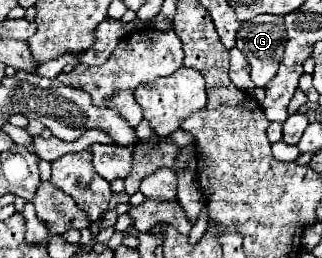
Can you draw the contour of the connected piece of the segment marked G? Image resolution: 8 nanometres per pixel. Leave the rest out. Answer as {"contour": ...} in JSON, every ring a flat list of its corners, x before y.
{"contour":[[259,16,251,22,243,22,237,32,237,48,251,64,251,80,257,88,265,88,275,76,285,48,285,24,283,18]]}

